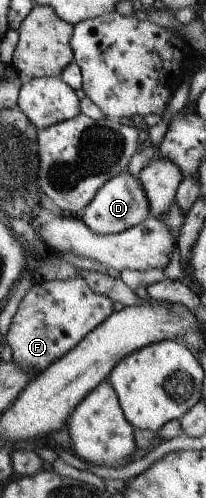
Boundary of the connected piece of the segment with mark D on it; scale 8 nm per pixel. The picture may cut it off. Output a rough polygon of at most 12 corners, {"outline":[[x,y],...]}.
{"outline":[[126,170],[108,179],[80,221],[96,235],[142,223],[148,201]]}

